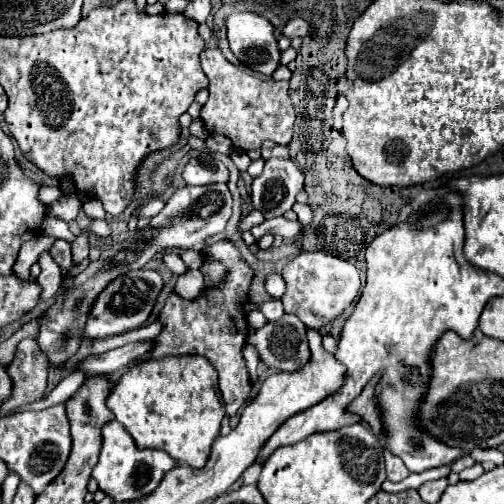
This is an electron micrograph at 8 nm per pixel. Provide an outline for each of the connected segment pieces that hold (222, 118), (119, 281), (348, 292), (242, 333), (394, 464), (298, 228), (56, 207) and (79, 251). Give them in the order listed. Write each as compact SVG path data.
M207 48L201 52L201 68L209 78L209 100L201 108L201 120L209 132L231 138L233 146L245 152L261 148L263 140L273 140L275 144L291 142L295 110L289 98L287 80L277 82L273 78L245 74L233 66L217 48Z
M141 268L135 272L131 270L127 274L121 274L95 300L83 336L85 338L107 338L107 336L115 336L115 334L121 334L127 330L141 328L145 324L145 320L149 318L161 288L163 288L163 278L157 270Z
M301 252L293 260L289 260L283 268L283 280L287 282L287 292L283 296L285 312L295 314L307 328L321 330L335 318L339 318L345 308L355 300L361 280L359 270L327 252Z
M229 240L205 246L205 250L227 266L229 270L227 278L221 284L207 288L197 300L191 302L183 300L175 292L167 298L167 304L159 316L159 320L163 320L163 332L155 338L155 348L151 350L151 356L153 358L187 356L187 354L205 356L219 374L219 390L225 402L227 416L233 416L245 404L251 390L247 364L241 354L241 348L247 338L247 320L241 300L247 298L247 288L251 284L253 270L241 260L239 250Z
M389 450L385 452L385 468L387 468L387 480L391 480L391 482L399 482L409 476L409 470L403 464L403 460L397 458L395 454L391 454Z
M273 218L273 220L265 220L263 224L253 228L253 236L255 240L259 240L263 234L277 234L283 238L295 238L297 234L303 232L301 222L289 222L285 218Z
M75 194L63 195L47 208L47 214L52 217L57 217L65 222L74 221L82 206L82 202Z
M83 232L71 242L71 258L73 266L79 266L89 256L89 232Z

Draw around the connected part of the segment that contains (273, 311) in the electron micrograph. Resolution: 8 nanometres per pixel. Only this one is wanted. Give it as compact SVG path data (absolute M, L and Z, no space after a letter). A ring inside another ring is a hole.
M267 300L267 302L263 302L263 304L255 304L253 308L259 310L259 312L263 312L263 316L265 316L267 320L277 320L277 318L281 318L281 316L285 314L281 300Z

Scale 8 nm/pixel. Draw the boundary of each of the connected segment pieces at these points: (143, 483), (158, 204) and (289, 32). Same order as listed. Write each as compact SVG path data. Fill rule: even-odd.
M113 420L103 426L101 456L91 476L97 480L99 490L103 490L113 502L133 502L149 496L159 486L163 476L175 466L177 462L163 450L139 450L131 440L131 434L117 420Z
M151 200L149 204L145 204L145 206L139 210L137 218L153 218L153 216L163 208L163 206L165 206L163 200Z
M293 18L293 20L289 20L289 22L281 28L281 34L287 36L289 40L293 40L293 38L303 38L303 36L307 34L307 30L309 30L309 26L305 24L305 20Z

